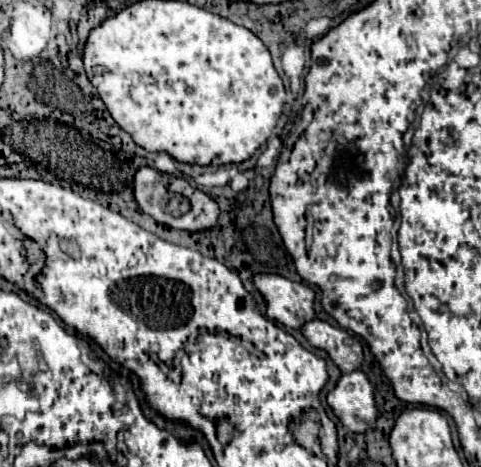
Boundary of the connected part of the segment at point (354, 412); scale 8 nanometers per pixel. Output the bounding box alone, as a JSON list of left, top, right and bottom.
[327,371,379,433]

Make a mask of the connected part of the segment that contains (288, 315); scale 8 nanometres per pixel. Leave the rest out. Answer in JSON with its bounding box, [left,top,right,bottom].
[253,277,315,329]

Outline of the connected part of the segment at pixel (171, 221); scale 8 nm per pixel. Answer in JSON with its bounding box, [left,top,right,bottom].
[133,167,219,231]

